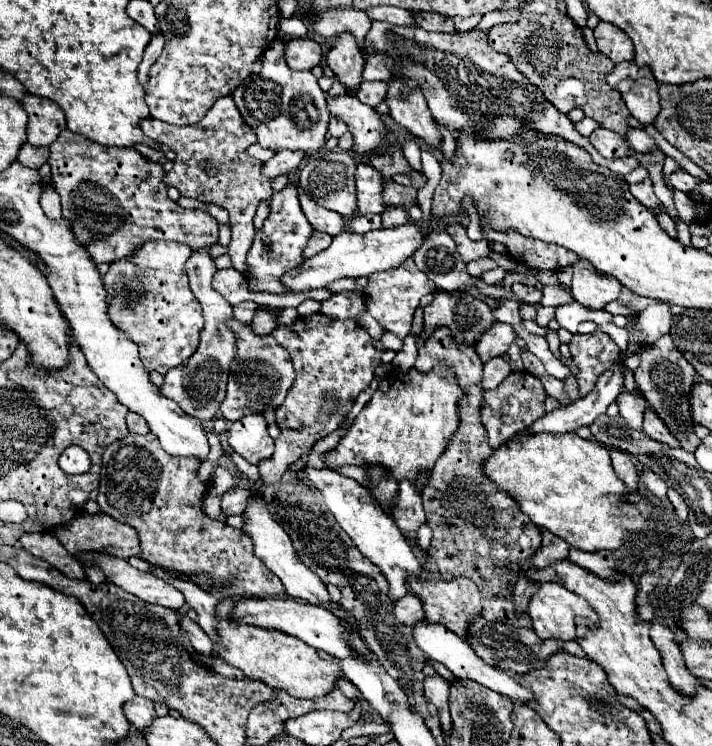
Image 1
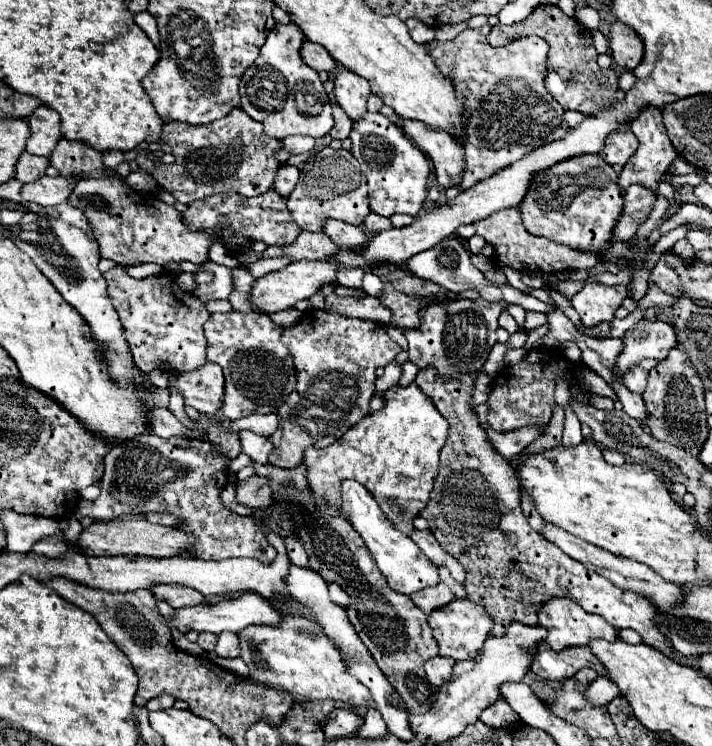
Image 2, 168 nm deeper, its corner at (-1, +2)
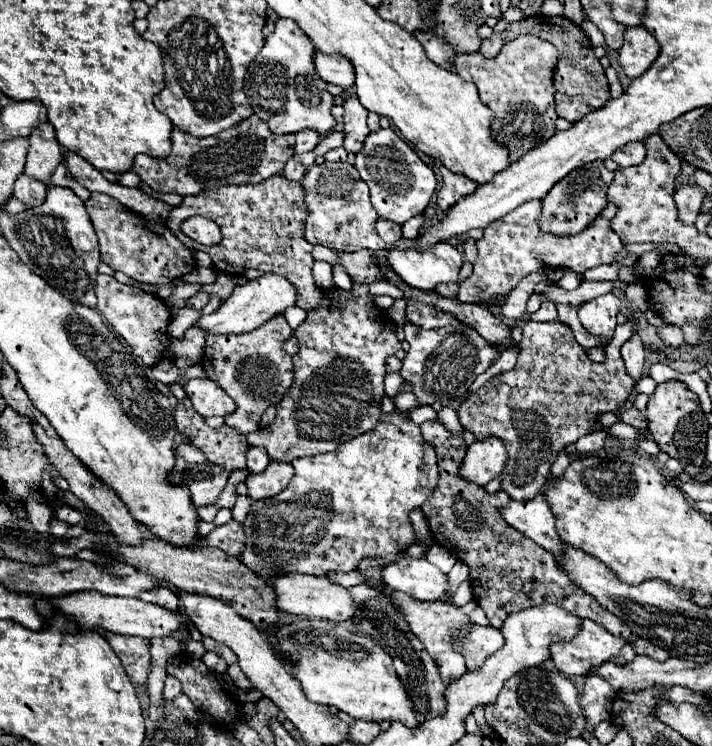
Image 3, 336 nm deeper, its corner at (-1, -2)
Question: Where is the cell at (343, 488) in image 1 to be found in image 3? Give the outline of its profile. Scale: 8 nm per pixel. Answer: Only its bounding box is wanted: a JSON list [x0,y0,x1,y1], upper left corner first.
[381,552,447,600]

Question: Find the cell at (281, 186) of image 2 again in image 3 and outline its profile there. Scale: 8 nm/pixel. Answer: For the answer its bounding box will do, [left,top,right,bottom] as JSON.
[283,158,305,180]

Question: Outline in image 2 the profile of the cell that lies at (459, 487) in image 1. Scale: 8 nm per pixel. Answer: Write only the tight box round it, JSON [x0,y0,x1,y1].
[415,368,677,658]

